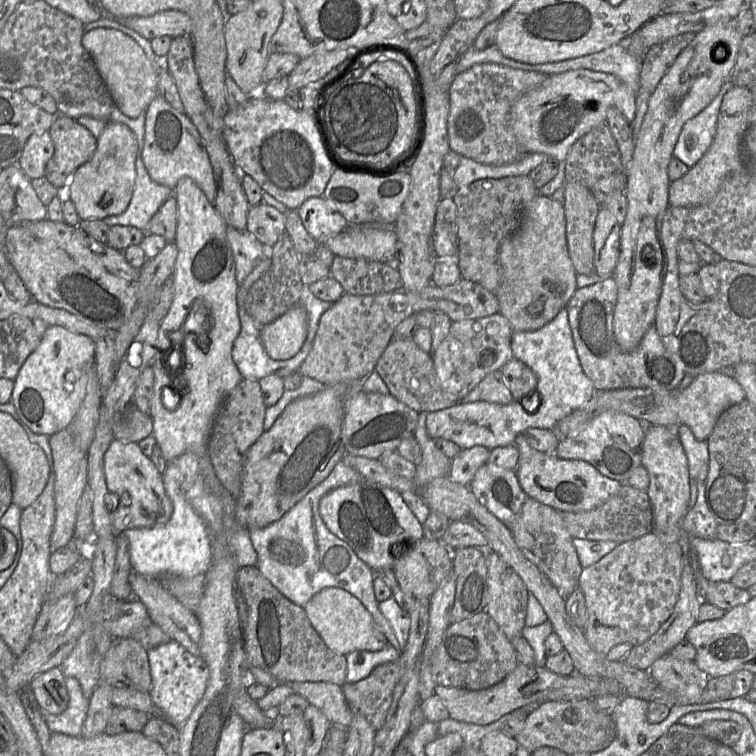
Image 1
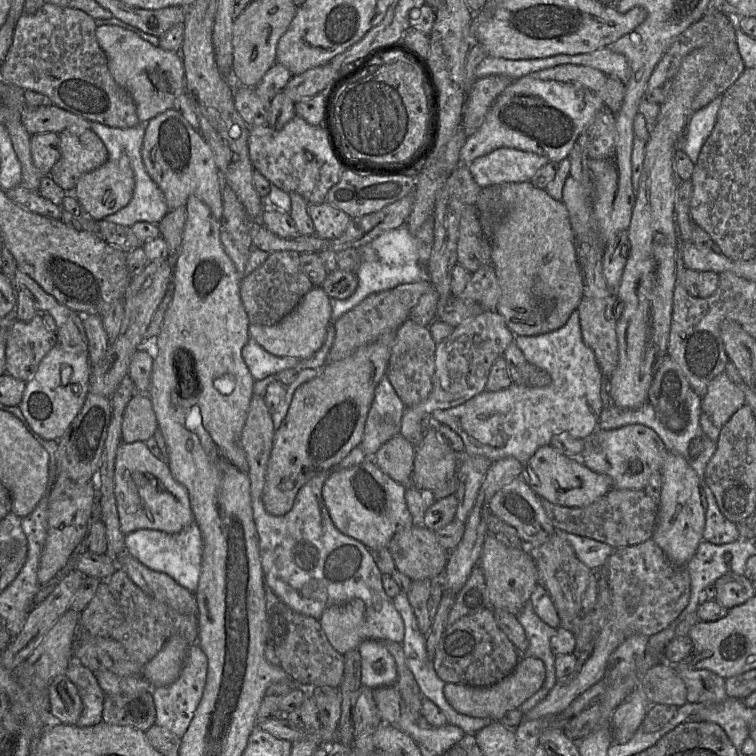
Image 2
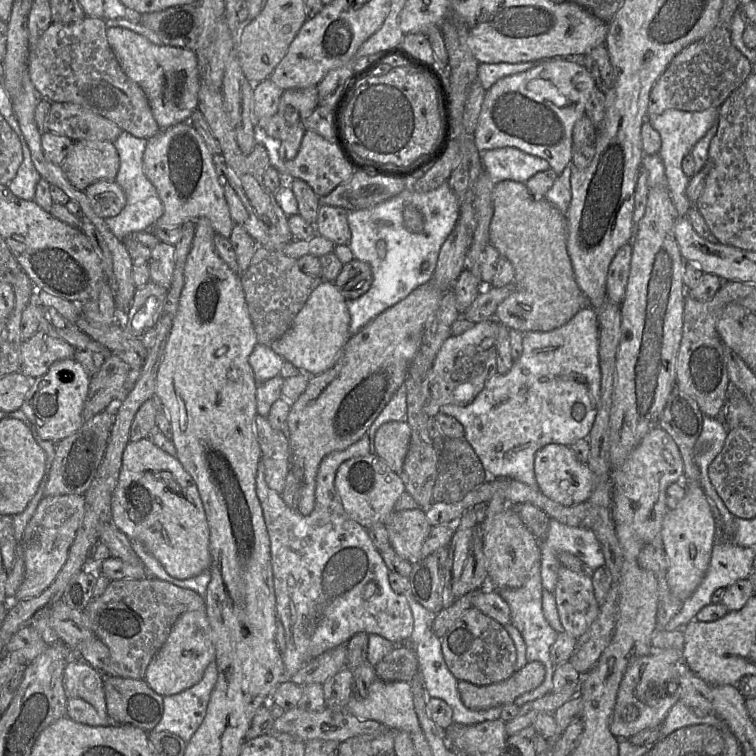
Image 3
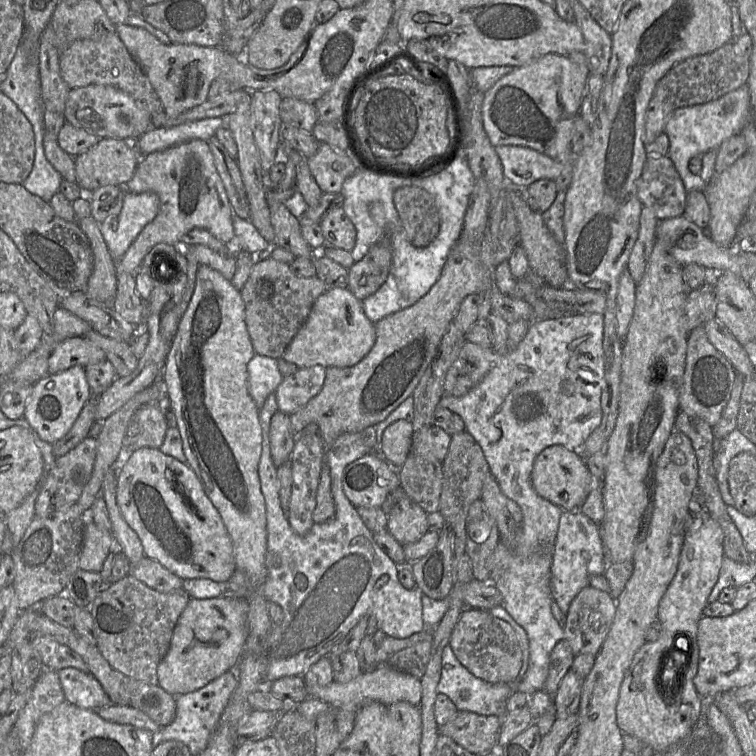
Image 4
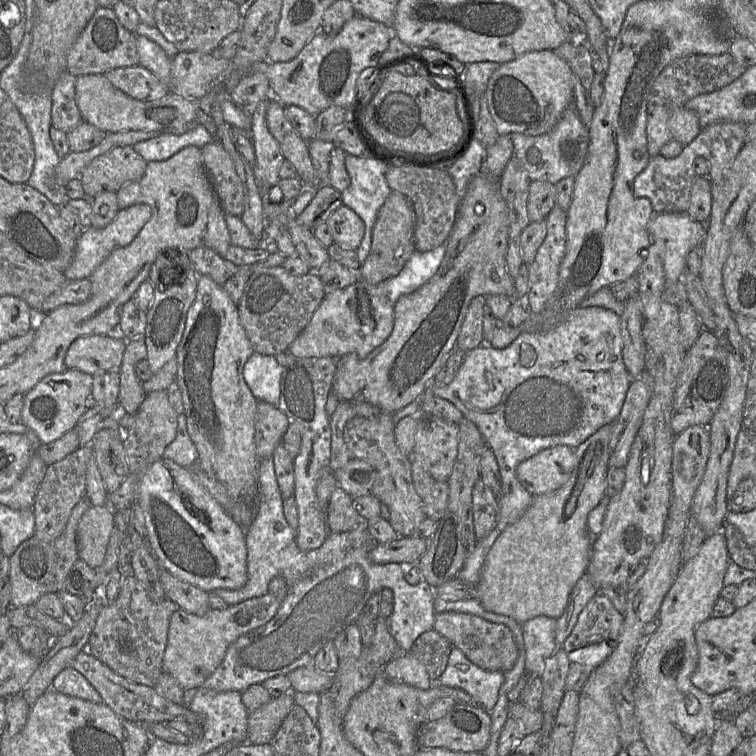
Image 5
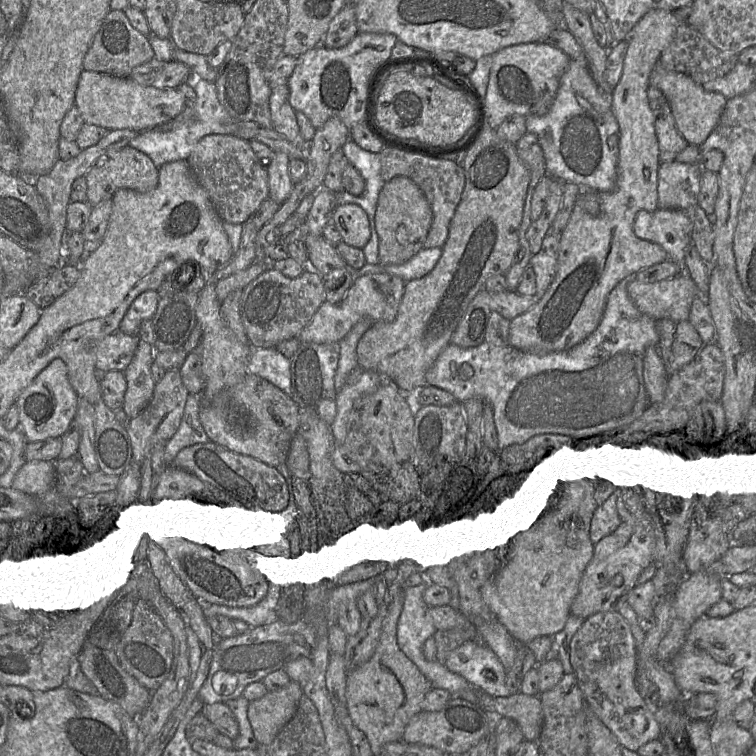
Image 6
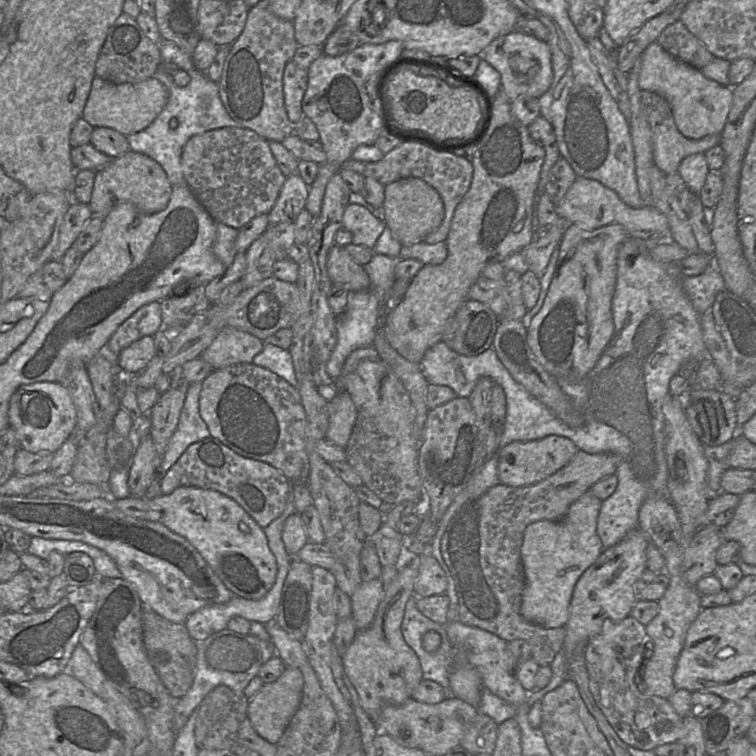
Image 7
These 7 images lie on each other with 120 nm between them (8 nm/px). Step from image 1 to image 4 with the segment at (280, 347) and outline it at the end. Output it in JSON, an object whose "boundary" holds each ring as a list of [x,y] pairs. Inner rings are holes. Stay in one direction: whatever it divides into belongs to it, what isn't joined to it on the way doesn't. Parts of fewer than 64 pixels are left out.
{"boundary":[[[347,288],[324,291],[314,302],[282,358],[298,368],[321,365],[325,368],[349,367],[361,361],[375,343],[375,326],[363,311],[362,301]]]}

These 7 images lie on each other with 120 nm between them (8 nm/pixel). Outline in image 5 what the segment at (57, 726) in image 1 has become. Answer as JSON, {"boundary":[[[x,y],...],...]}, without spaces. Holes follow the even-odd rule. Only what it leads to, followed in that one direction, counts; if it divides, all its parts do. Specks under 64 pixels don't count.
{"boundary":[[[65,667],[53,679],[52,689],[61,694],[93,703],[103,702],[102,697],[88,680],[72,667]]]}

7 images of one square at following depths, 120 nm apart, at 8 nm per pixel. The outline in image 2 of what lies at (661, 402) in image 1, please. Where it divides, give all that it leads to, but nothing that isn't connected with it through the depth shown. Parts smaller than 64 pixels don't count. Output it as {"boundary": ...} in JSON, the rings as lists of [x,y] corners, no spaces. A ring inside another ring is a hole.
{"boundary":[[[725,373],[719,374],[710,381],[707,392],[701,398],[702,413],[708,415],[718,428],[724,426],[743,405],[745,405],[745,397],[742,390]]]}

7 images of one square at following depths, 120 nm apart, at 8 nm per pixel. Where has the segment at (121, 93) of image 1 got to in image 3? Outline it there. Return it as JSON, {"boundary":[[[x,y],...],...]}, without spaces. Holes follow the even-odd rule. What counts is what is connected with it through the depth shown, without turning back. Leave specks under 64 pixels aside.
{"boundary":[[[108,27],[108,43],[122,70],[144,91],[159,128],[166,129],[189,118],[198,109],[200,69],[194,50],[155,45],[144,36],[123,27]]]}

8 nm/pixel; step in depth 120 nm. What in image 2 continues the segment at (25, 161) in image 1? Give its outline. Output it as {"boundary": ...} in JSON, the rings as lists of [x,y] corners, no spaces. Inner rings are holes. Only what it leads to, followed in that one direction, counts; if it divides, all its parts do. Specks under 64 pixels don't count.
{"boundary":[[[47,132],[33,135],[30,146],[34,166],[44,176],[49,175],[61,155],[59,134]]]}

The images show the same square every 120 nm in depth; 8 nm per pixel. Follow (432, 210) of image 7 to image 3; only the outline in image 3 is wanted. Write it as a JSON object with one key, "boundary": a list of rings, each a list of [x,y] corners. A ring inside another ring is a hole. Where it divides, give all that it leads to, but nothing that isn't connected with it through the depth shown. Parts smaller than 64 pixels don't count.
{"boundary":[[[353,259],[342,266],[333,283],[345,300],[354,300],[369,290],[372,280],[371,266],[366,262]]]}

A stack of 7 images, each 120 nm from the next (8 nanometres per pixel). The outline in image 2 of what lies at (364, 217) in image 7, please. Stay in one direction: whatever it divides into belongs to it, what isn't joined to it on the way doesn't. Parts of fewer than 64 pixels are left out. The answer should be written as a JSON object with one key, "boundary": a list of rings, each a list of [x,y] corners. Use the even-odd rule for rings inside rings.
{"boundary":[[[326,201],[309,205],[308,214],[315,227],[314,235],[326,240],[339,238],[351,221],[348,214]]]}

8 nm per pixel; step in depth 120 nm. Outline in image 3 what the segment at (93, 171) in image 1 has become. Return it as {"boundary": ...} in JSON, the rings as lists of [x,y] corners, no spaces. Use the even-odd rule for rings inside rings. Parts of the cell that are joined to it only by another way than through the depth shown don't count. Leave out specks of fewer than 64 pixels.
{"boundary":[[[115,180],[95,182],[84,192],[95,214],[103,219],[118,215],[126,205],[125,194]]]}

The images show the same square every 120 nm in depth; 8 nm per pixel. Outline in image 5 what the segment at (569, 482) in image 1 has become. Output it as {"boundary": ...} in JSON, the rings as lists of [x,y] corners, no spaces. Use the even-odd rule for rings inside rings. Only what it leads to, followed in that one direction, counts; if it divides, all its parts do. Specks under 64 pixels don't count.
{"boundary":[[[558,445],[522,461],[516,476],[533,496],[551,493],[562,487],[577,467],[575,450]]]}

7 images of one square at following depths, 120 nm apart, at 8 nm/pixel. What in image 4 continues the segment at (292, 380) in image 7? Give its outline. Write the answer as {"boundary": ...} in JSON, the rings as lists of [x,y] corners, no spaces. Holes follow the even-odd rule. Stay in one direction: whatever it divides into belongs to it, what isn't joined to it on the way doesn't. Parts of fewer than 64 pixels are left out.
{"boundary":[[[255,354],[247,364],[248,389],[260,409],[267,397],[275,393],[284,376],[278,368],[277,359]]]}

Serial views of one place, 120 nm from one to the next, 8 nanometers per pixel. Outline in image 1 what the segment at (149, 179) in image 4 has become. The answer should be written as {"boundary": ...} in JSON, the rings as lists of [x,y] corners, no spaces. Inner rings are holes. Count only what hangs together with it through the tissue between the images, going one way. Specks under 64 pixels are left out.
{"boundary":[[[161,95],[150,103],[145,114],[142,161],[151,179],[174,190],[181,178],[189,177],[196,182],[207,200],[214,204],[216,183],[213,169],[199,131],[190,118],[173,108]]]}

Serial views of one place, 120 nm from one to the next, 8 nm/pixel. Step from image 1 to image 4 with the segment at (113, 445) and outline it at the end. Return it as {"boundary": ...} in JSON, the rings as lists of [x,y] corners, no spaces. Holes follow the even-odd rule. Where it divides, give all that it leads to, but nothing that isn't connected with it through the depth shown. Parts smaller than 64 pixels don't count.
{"boundary":[[[144,447],[124,454],[117,469],[117,505],[127,524],[139,536],[145,557],[156,560],[183,580],[205,578],[227,583],[236,571],[232,540],[191,467],[164,454],[159,448]]]}

